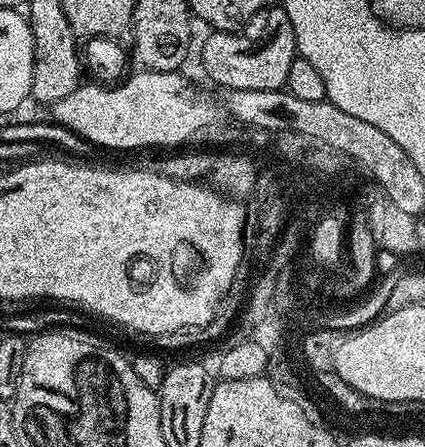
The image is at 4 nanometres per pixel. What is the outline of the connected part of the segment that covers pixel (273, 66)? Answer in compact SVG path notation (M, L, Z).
M286 17L280 19L277 31L263 42L252 42L244 38L244 33L230 32L227 30L213 30L210 38L201 46L201 66L205 74L213 82L225 86L226 91L230 90L280 90L285 86L287 72L291 72L291 64L294 58L298 57L297 41L291 20Z

